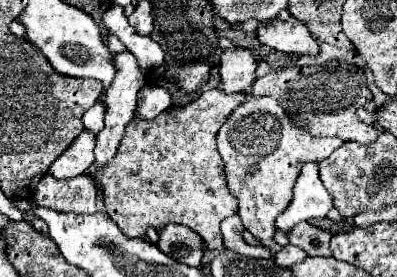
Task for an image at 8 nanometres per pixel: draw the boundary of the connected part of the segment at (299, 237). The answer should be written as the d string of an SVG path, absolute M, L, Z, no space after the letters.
M301 223L301 225L295 225L287 237L289 237L289 243L303 249L309 257L331 257L329 231L323 231L311 223Z

